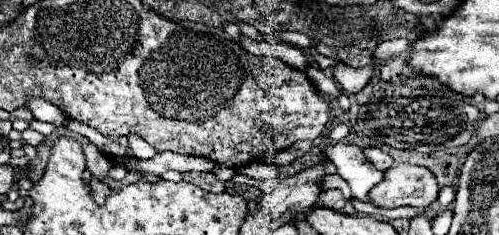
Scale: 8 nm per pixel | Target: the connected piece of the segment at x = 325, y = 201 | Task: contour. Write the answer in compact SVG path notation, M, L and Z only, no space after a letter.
M325 189L325 191L319 195L315 207L333 209L333 211L341 211L341 213L347 213L347 215L353 215L353 213L355 213L351 201L345 199L339 189Z

